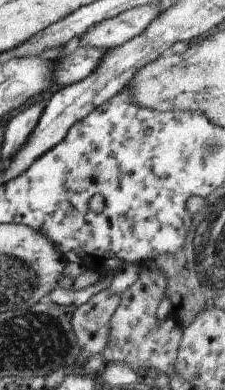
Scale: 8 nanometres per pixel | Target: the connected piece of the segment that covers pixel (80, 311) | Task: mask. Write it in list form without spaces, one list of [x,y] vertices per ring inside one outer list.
[[[107,288],[74,308],[71,326],[85,354],[101,354],[105,348],[111,332],[111,317],[117,311],[120,300],[120,294],[112,294]]]

